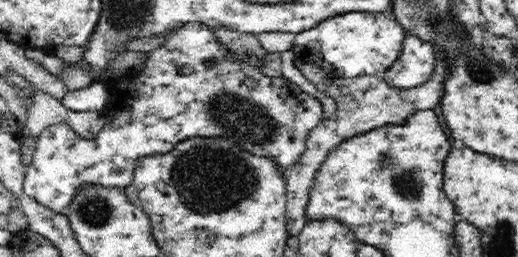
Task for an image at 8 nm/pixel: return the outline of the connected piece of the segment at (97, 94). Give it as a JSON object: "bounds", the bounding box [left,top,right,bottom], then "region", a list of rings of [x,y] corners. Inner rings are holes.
{"bounds":[60,81,110,113],"region":[[[95,81],[85,89],[67,90],[60,102],[69,111],[83,113],[83,111],[102,111],[110,97],[105,83]]]}

